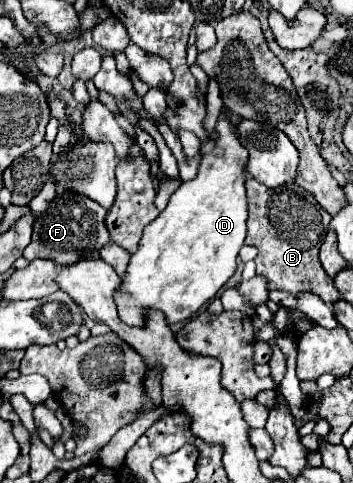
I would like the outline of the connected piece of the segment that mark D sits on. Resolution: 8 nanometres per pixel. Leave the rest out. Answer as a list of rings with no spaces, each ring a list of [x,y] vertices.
[[[220,118],[216,124],[216,140],[214,148],[204,154],[200,162],[198,176],[190,182],[182,182],[180,188],[170,196],[168,206],[160,216],[144,228],[138,250],[130,256],[126,274],[116,288],[116,306],[120,318],[130,324],[142,328],[146,324],[148,310],[164,312],[168,324],[188,322],[204,304],[208,304],[218,290],[230,280],[236,270],[236,256],[246,238],[246,220],[248,220],[248,198],[246,198],[246,168],[248,150],[238,142],[236,130],[232,128],[230,118]]]

